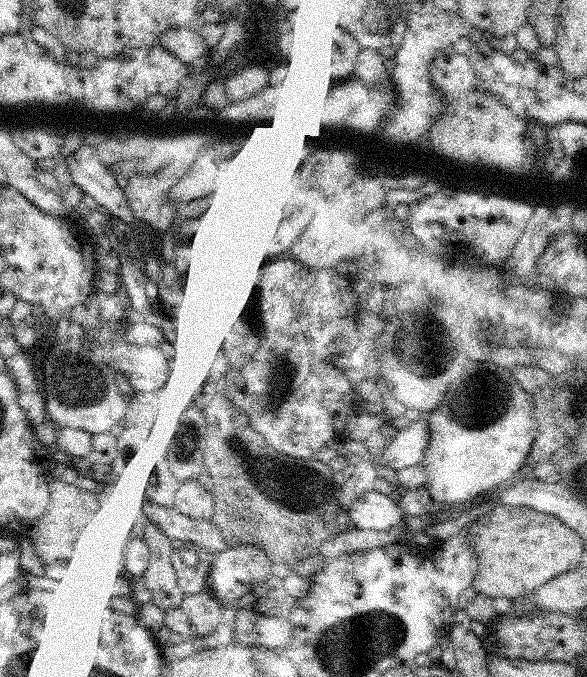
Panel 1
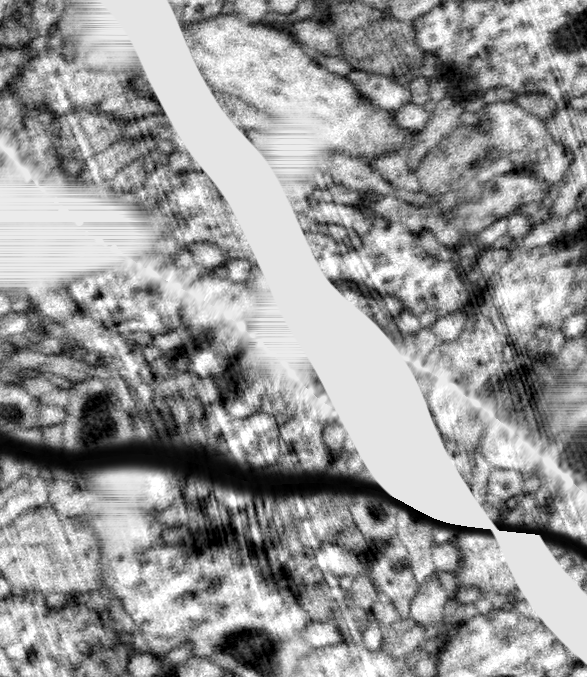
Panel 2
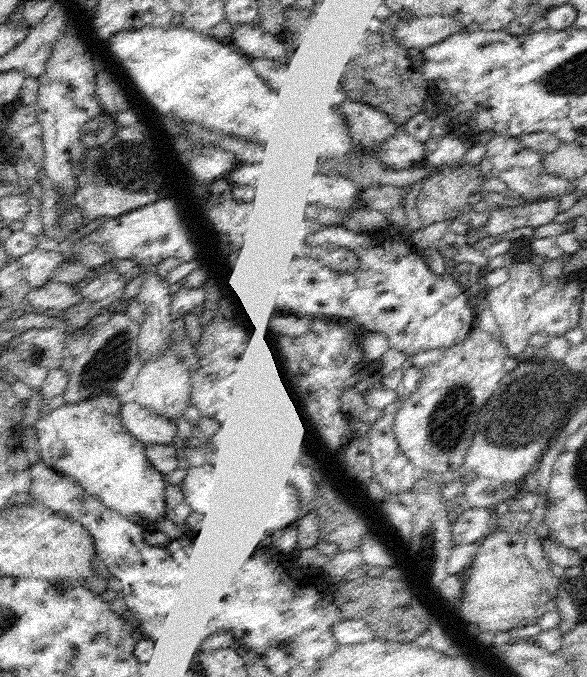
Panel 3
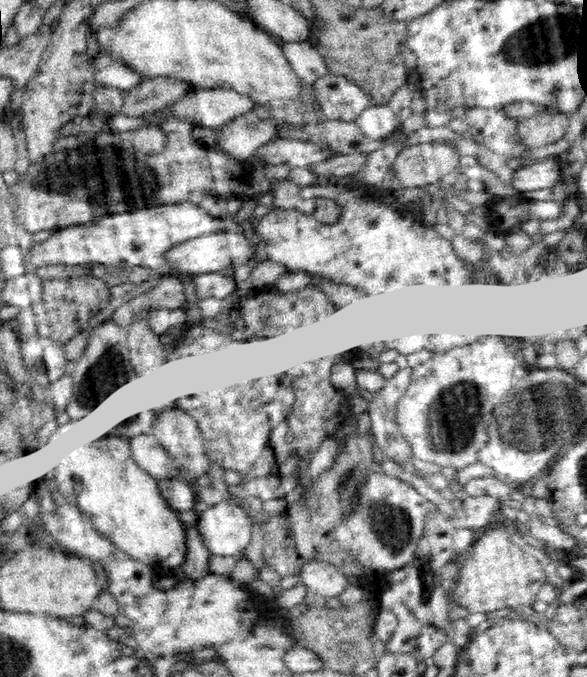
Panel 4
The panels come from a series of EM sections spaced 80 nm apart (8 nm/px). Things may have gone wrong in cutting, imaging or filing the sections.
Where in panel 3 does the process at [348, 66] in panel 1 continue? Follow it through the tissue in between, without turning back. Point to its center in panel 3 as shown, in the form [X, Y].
[242, 7]

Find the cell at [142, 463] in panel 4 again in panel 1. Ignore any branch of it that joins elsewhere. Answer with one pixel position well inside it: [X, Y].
[406, 450]

